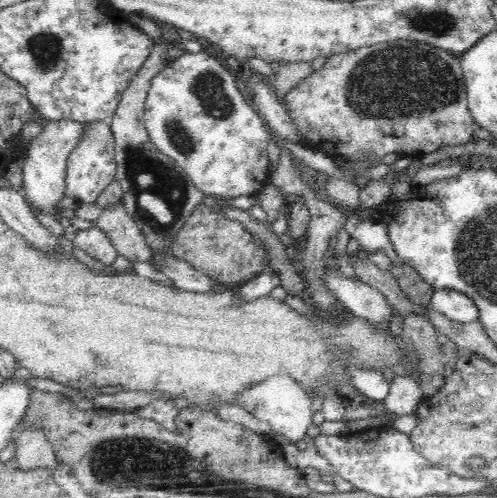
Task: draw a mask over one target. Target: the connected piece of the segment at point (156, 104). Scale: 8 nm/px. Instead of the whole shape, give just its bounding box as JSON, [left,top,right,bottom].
[144,51,270,197]

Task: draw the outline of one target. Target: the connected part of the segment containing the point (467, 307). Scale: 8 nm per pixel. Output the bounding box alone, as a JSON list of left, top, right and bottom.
[431,288,480,323]

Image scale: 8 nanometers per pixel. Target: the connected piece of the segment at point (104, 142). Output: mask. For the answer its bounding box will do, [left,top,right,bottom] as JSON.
[64,121,118,204]

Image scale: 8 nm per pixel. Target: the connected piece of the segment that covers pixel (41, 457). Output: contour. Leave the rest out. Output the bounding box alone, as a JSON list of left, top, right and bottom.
[14,430,57,474]

